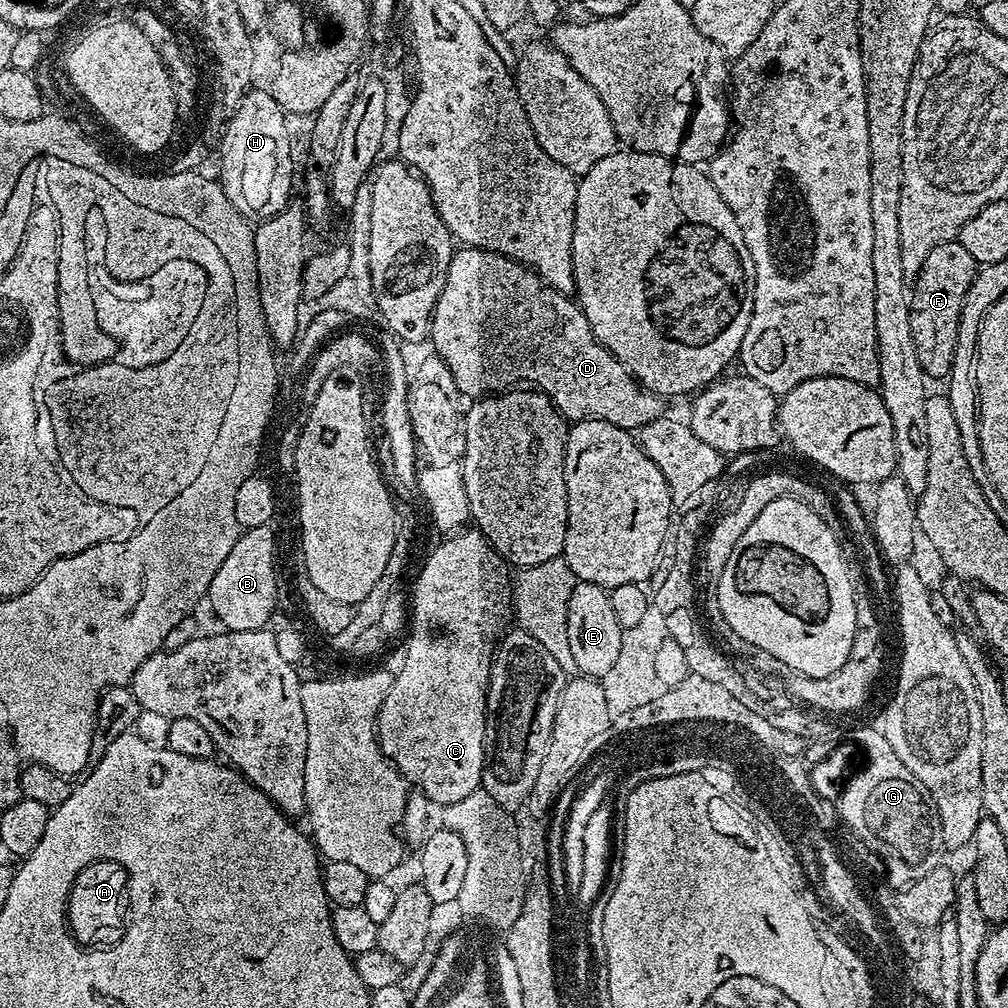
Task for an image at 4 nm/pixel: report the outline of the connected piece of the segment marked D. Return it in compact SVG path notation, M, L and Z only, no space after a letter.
M461 247L459 250L453 251L452 261L448 267L448 277L444 283L442 294L436 300L436 308L432 311L432 327L430 329L430 341L436 347L435 355L444 361L444 367L447 375L456 379L456 384L465 392L466 395L472 396L468 398L483 398L489 394L499 394L509 386L516 386L519 380L525 380L525 385L535 386L539 391L543 392L549 400L555 404L560 415L565 421L575 422L578 420L605 420L619 428L627 428L629 430L639 430L644 424L654 422L662 415L661 397L655 392L649 392L643 387L639 380L624 367L622 362L618 362L618 358L614 358L614 354L605 345L597 340L596 335L592 332L590 322L586 318L586 314L580 308L579 303L571 295L554 290L545 280L533 272L532 269L524 264L518 263L516 260L506 258L497 252L487 252L481 248Z

